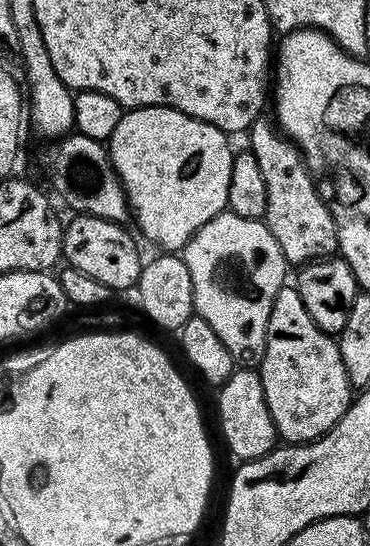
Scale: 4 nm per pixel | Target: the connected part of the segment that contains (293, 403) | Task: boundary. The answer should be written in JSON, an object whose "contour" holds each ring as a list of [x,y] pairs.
{"contour":[[[283,286],[272,302],[260,375],[272,422],[279,437],[291,444],[317,440],[352,403],[352,385],[340,358],[337,339],[312,322],[294,286]]]}

